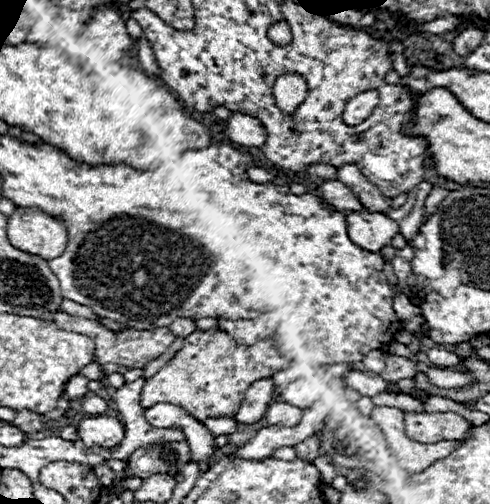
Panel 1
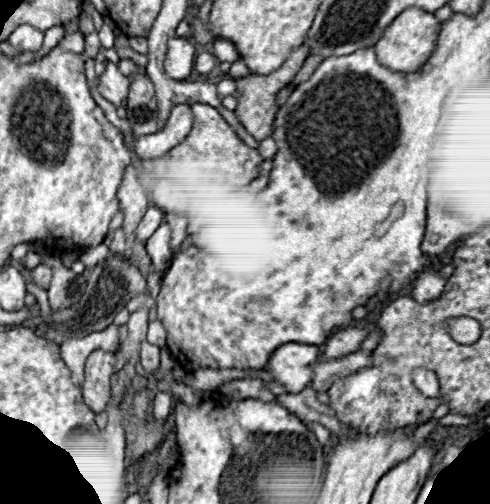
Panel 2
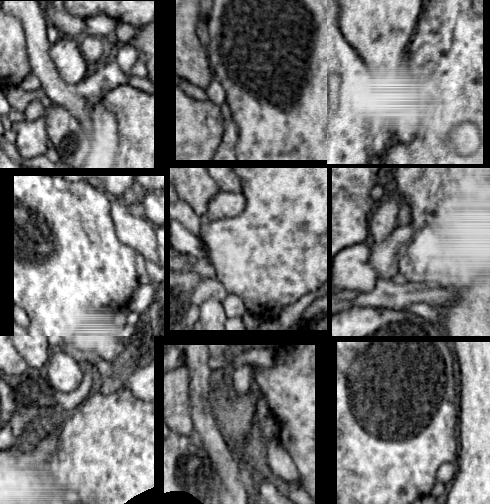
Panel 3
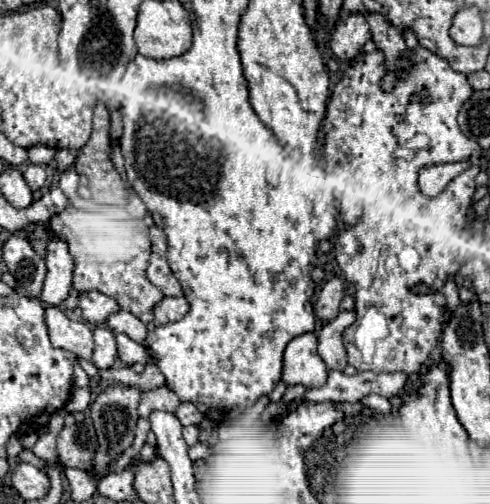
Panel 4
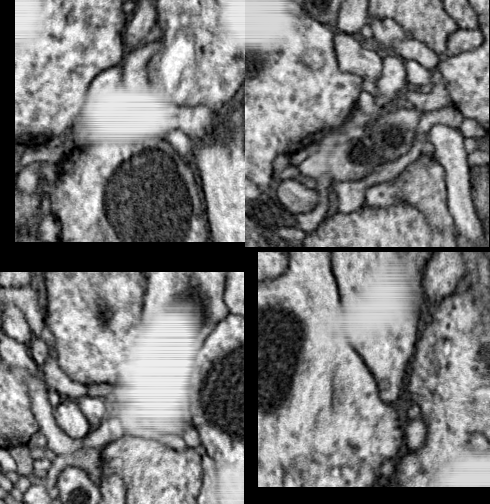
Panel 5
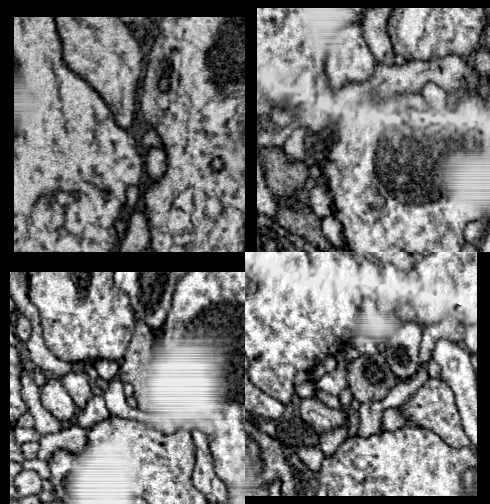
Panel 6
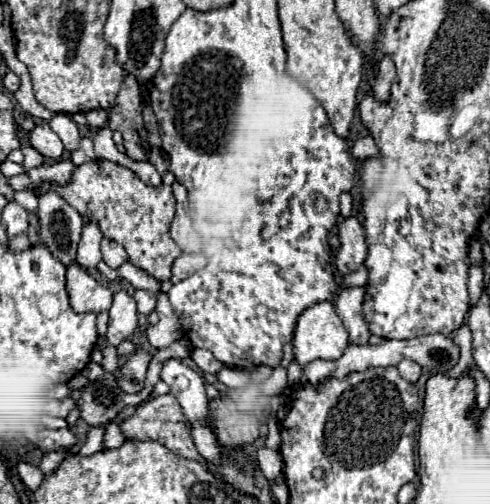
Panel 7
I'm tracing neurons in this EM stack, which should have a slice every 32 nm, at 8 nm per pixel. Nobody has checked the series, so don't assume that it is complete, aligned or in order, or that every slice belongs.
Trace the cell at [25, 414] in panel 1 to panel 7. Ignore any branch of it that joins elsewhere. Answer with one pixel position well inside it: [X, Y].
[12, 82]

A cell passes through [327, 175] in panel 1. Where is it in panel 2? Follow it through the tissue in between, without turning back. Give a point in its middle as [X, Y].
[373, 339]

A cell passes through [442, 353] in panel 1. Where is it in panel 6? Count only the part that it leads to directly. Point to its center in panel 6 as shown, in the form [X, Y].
[294, 148]

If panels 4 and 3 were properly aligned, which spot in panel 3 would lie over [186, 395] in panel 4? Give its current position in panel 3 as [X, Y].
[233, 287]

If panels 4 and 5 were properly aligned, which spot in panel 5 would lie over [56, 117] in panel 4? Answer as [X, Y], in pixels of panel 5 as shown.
[120, 358]

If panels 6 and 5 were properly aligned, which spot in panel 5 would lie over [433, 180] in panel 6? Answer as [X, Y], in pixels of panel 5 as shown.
[161, 229]

